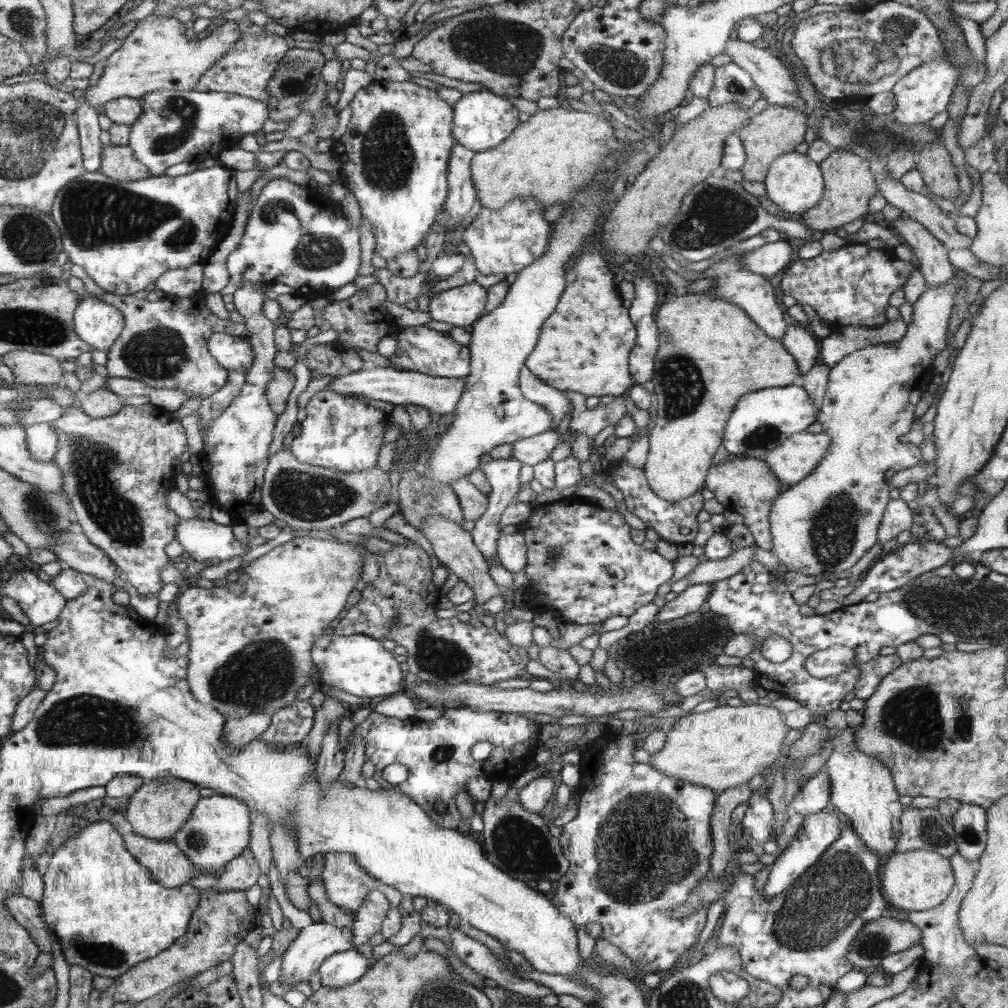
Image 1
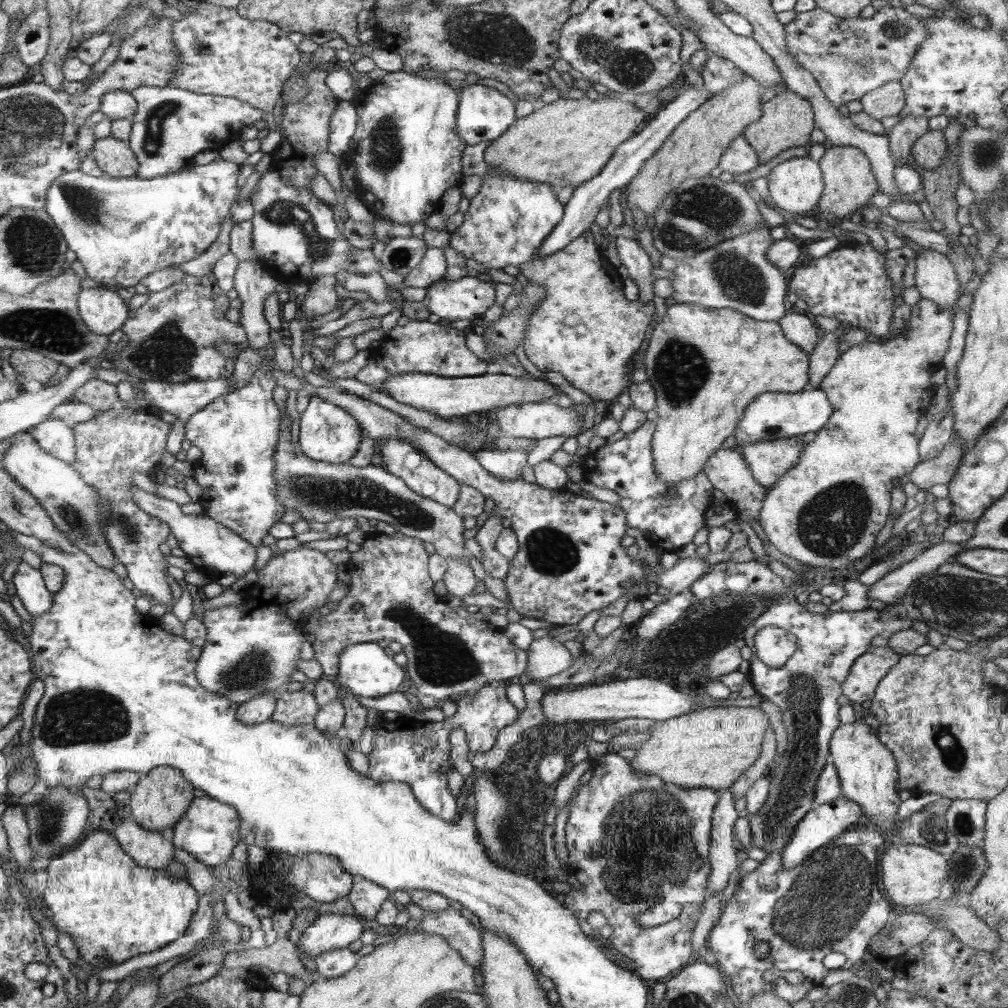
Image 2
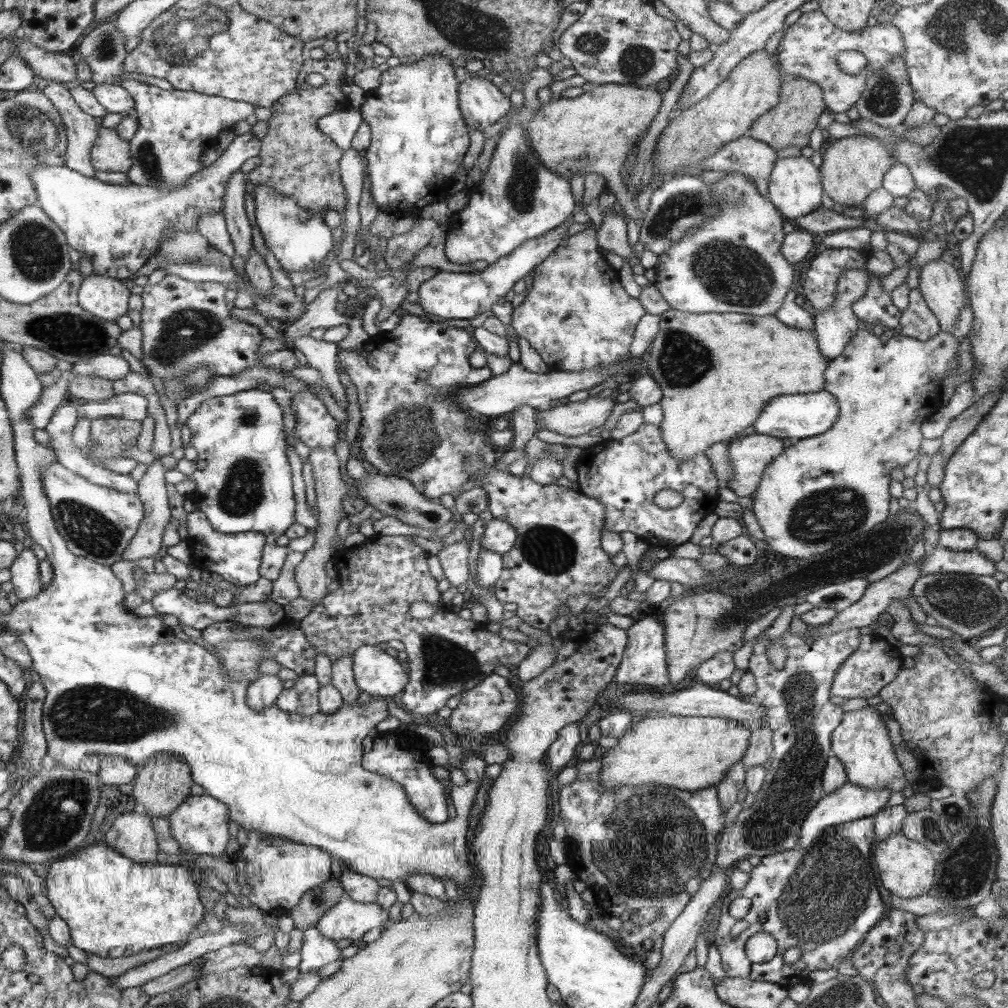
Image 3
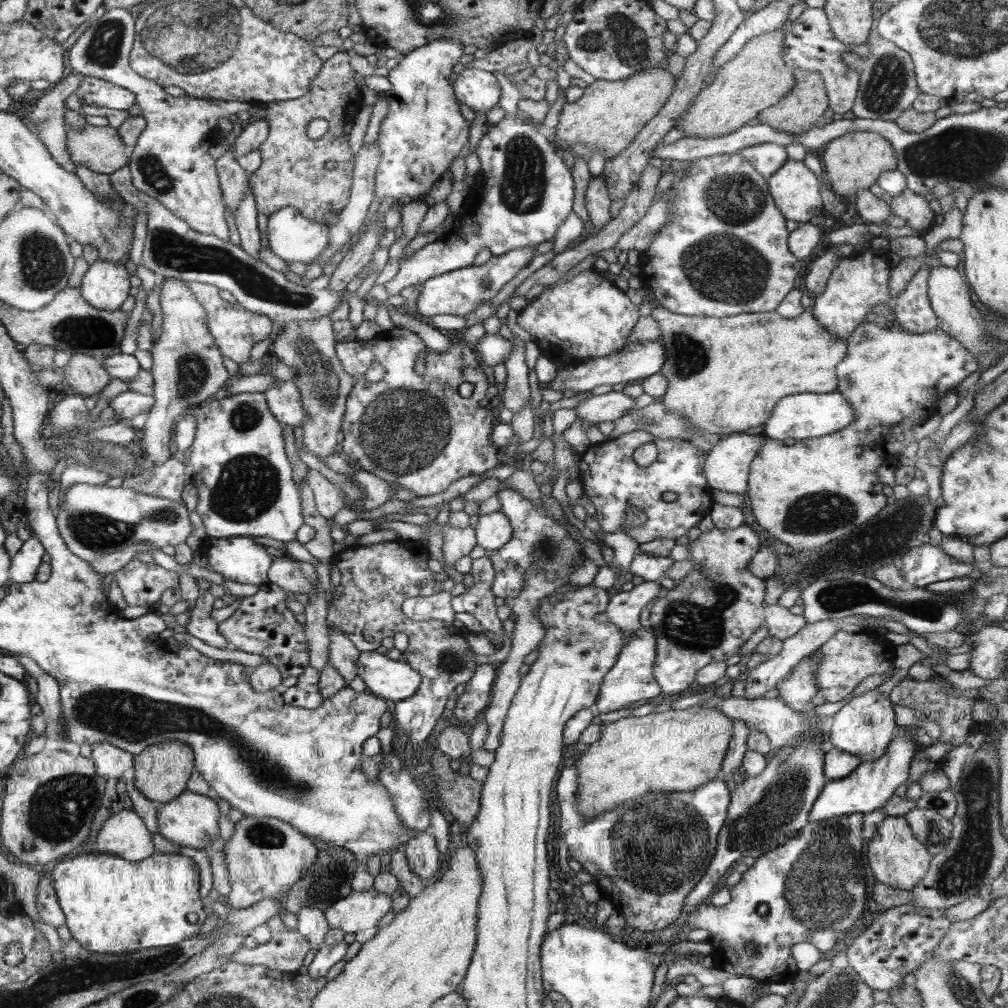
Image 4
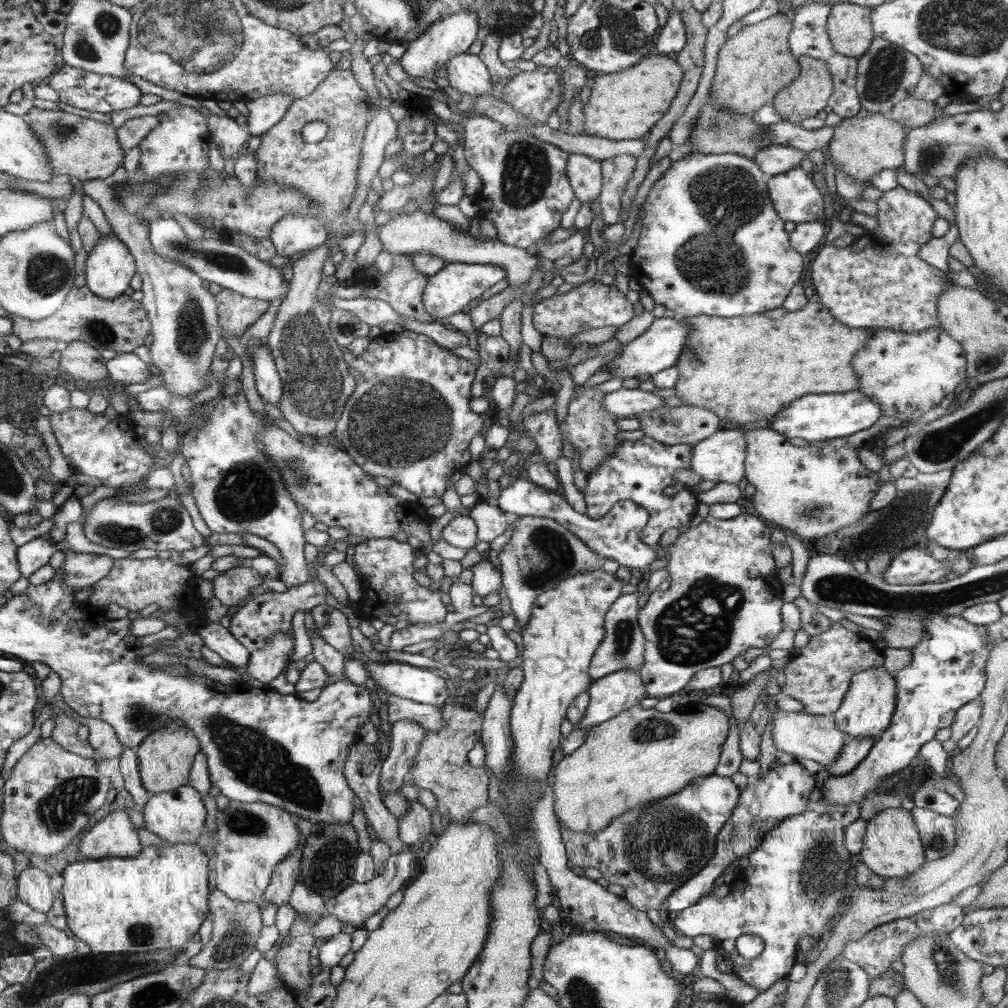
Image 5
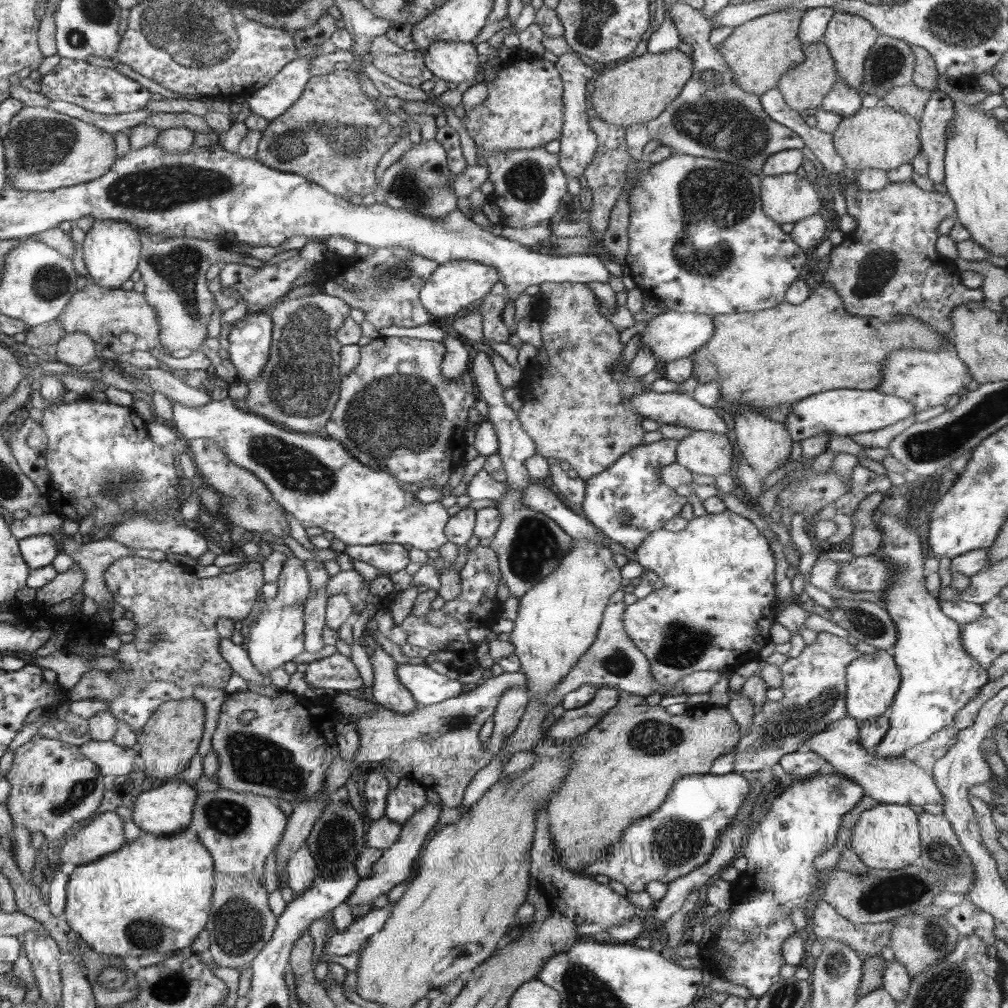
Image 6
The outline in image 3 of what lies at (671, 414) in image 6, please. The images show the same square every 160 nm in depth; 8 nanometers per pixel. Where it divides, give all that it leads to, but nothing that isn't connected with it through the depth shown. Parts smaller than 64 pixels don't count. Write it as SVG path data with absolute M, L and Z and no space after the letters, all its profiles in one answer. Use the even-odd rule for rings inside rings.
M615 395L607 398L588 397L586 401L552 405L537 410L535 424L539 422L543 430L549 430L566 437L576 438L592 429L602 428L616 404Z

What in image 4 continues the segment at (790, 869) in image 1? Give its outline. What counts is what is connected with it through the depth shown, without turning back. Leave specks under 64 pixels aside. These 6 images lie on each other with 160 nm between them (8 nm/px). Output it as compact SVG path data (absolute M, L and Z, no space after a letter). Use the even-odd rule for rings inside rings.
M898 726L893 741L888 745L886 752L878 760L861 762L848 776L836 780L829 780L822 788L818 798L812 805L809 822L818 822L835 816L844 816L854 813L862 815L883 806L895 795L896 788L909 780L910 761L916 754L917 743L912 735L901 737Z

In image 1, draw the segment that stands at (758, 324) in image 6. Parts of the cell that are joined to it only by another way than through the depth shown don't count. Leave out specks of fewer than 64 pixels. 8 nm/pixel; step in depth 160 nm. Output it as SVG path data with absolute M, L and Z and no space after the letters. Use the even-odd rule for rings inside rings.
M667 289L666 292L667 299L658 308L655 319L659 332L660 346L658 346L655 356L655 373L650 386L654 389L654 393L657 396L658 406L656 408L656 424L654 424L654 428L650 430L648 461L643 467L643 470L650 489L656 493L658 497L661 497L662 500L674 502L696 495L702 486L705 485L707 473L713 466L714 454L722 444L727 420L730 418L731 412L742 394L745 395L749 392L762 390L763 388L789 387L792 384L799 383L800 374L794 357L784 348L781 341L768 336L737 304L726 302L706 292L686 293L685 295L677 295Z

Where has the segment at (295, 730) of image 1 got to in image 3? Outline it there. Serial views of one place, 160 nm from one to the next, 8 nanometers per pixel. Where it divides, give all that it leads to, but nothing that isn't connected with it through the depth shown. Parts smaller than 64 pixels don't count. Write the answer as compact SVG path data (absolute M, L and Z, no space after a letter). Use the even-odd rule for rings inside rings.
M317 676L300 677L296 684L281 692L276 704L284 712L301 716L313 716L321 712L320 688Z

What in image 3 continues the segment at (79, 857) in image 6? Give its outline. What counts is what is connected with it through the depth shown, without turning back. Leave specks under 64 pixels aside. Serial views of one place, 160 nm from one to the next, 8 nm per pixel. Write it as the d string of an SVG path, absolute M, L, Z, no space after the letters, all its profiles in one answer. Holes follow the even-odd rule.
M130 812L114 820L104 837L105 843L138 863L156 862L158 844L153 820L148 815Z

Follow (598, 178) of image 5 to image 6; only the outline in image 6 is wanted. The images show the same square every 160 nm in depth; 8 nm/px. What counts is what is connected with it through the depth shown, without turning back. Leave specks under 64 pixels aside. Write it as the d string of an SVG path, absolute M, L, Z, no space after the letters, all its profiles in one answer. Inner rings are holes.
M576 53L562 54L558 56L558 61L554 64L560 70L565 83L565 122L560 138L560 151L558 152L560 167L566 177L572 176L579 179L584 174L586 167L594 160L599 145L597 134L590 128L589 116L586 113L586 100L589 97L587 86L598 74L598 71L592 69L590 65L586 65Z

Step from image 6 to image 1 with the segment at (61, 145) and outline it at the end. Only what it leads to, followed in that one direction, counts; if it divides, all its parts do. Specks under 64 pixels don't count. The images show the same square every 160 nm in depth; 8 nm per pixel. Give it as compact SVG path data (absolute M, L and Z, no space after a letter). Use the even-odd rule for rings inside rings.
M111 145L103 147L99 170L114 180L130 182L144 180L152 175L147 165L142 164L129 146Z

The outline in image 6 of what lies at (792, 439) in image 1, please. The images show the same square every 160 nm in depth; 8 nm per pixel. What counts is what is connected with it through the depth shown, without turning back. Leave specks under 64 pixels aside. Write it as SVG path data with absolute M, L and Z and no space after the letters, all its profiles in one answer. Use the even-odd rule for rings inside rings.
M696 430L678 442L676 463L692 473L716 478L733 472L735 454L728 436Z

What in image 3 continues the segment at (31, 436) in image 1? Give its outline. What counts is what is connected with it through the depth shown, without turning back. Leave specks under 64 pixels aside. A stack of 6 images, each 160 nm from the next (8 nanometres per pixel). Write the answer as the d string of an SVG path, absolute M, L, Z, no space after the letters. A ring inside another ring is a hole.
M67 399L58 410L51 416L50 422L46 425L45 430L50 435L50 442L46 444L48 449L52 449L58 457L58 463L69 469L70 472L77 473L78 476L82 476L85 480L92 482L96 485L101 485L121 491L122 493L138 493L138 482L134 478L130 478L129 475L115 474L110 470L105 471L101 466L91 463L88 459L82 458L82 451L78 450L72 442L72 431L76 427L79 416L77 415L77 406L79 405L78 400Z

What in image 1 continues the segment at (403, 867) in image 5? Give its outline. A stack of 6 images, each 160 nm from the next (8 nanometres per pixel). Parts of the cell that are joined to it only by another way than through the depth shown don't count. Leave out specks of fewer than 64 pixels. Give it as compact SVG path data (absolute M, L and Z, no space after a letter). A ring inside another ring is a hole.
M312 923L310 926L299 930L298 937L290 944L290 947L282 954L282 972L280 972L280 985L290 988L293 983L310 981L320 966L330 957L346 950L355 949L352 925L338 927L325 923Z

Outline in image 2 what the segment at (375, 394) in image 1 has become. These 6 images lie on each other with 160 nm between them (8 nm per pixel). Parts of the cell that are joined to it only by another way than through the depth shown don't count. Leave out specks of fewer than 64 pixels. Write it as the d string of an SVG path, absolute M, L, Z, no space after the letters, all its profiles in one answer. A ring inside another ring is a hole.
M500 372L456 378L422 373L402 373L386 379L384 385L383 390L386 390L385 393L394 400L440 417L464 416L470 412L486 414L492 409L502 408L504 410L505 406L516 403L544 404L562 394L558 386L554 386L547 380L536 379L528 373L524 377L510 376Z

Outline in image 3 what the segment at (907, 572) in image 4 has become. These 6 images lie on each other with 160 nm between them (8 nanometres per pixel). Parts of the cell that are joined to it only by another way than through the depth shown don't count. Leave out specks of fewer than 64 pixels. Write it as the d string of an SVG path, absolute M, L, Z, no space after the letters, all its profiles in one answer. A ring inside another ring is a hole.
M977 546L967 551L928 547L924 558L920 565L920 576L941 572L993 576L997 571L994 561L980 552Z

